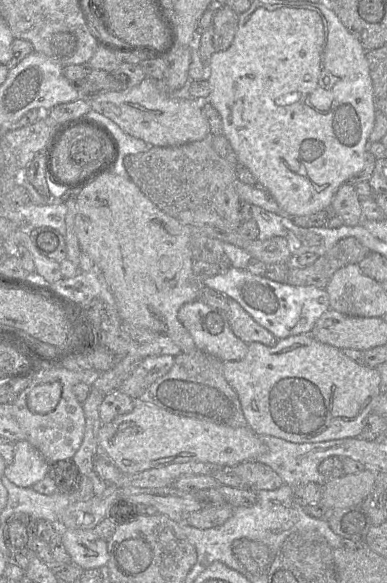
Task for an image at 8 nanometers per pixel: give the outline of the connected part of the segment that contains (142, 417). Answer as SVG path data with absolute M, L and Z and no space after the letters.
M136 401L133 410L103 424L98 432L98 445L123 474L137 474L171 463L191 461L234 467L267 451L259 435L249 427L233 428L169 413L154 404Z

